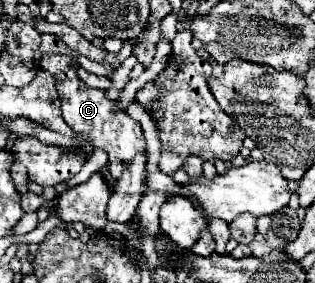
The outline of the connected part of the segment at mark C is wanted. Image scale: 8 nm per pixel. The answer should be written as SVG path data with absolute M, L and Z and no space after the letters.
M52 54L42 56L40 68L50 72L56 78L56 90L62 100L62 116L64 122L70 124L72 130L78 130L80 134L86 134L92 140L92 146L102 148L110 160L108 160L108 170L112 176L118 180L122 170L134 160L138 152L146 152L146 142L140 130L140 124L132 120L126 112L120 112L116 108L116 102L110 102L104 96L104 90L96 90L86 86L78 76L68 76L68 56L62 54Z

